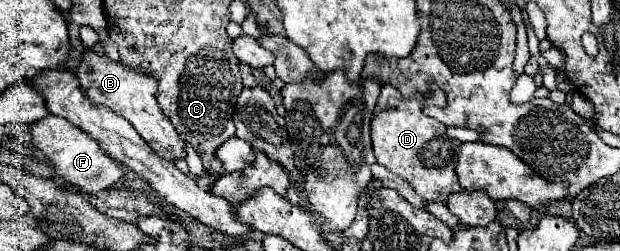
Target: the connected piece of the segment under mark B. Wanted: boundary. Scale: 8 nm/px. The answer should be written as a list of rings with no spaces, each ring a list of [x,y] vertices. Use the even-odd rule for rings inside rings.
[[[87,48],[81,56],[77,78],[81,82],[83,92],[101,106],[109,106],[115,112],[119,112],[131,126],[136,126],[137,132],[147,144],[167,160],[185,158],[185,142],[175,132],[169,118],[161,112],[155,92],[157,92],[157,80],[149,72],[141,72],[139,68],[125,66],[119,60],[113,62],[107,54],[97,54],[93,48]]]

